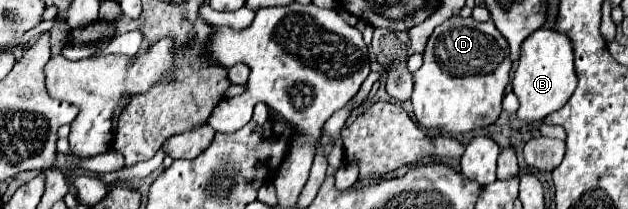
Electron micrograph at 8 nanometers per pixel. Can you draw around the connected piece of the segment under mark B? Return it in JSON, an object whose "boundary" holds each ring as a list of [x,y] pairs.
{"boundary":[[[553,29],[533,31],[521,45],[521,57],[511,85],[521,103],[517,117],[527,123],[537,123],[539,119],[545,119],[549,113],[565,105],[577,87],[571,39],[565,33]]]}

